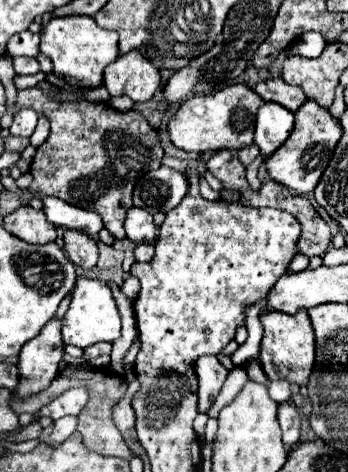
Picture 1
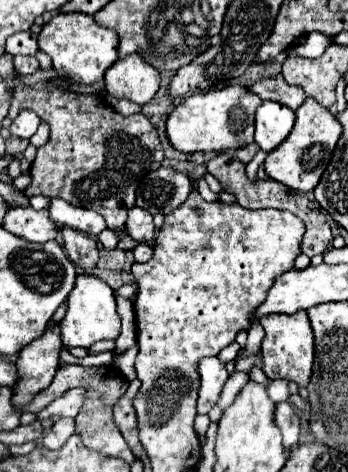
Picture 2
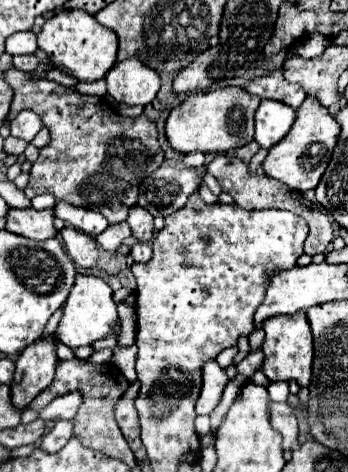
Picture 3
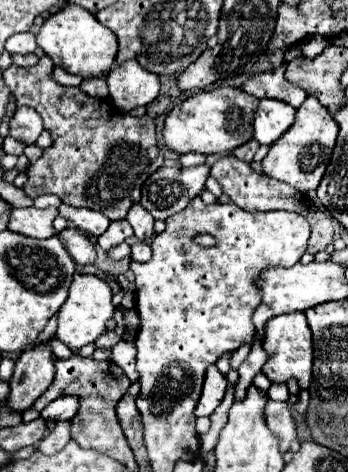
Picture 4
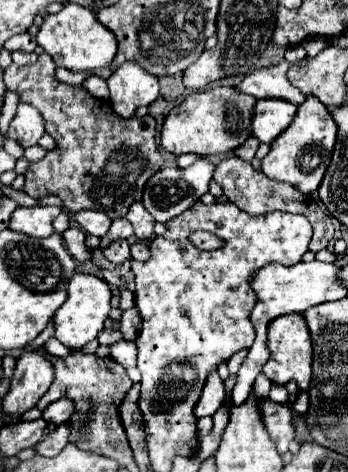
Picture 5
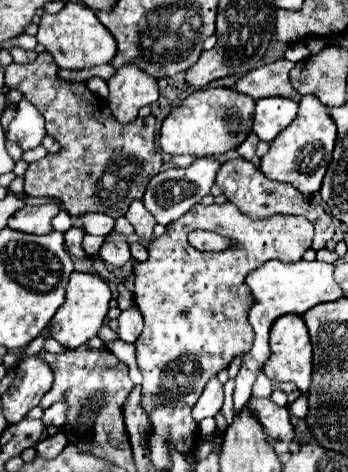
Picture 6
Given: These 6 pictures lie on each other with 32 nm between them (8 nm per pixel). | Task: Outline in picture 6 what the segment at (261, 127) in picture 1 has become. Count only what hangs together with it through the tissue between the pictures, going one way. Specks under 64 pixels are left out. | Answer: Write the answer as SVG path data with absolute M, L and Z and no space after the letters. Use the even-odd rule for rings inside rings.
M288 98L258 100L254 116L254 134L264 142L272 142L286 126L292 124L296 112L298 104Z

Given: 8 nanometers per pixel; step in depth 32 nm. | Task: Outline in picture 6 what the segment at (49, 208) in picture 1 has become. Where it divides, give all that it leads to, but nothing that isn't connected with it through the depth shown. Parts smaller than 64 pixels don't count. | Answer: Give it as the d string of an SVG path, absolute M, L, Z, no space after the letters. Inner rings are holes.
M100 212L80 214L78 222L82 224L86 234L94 234L94 236L106 236L106 234L110 234L110 230L114 226L114 218L110 218L108 214L100 214Z

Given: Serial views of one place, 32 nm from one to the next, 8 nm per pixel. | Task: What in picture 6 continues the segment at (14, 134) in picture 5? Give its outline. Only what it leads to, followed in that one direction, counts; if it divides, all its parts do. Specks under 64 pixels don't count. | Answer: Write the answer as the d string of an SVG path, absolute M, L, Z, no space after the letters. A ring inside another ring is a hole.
M22 100L18 104L18 112L14 120L8 126L6 138L20 144L22 150L30 150L40 144L44 134L46 130L44 130L42 114L32 104L28 104L28 100Z

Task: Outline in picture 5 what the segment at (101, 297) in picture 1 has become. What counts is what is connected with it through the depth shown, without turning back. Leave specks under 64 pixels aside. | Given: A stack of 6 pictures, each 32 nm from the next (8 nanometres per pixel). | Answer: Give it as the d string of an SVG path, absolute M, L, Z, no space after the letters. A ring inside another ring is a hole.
M74 272L72 280L68 284L68 298L60 306L60 312L56 312L56 316L54 316L54 322L56 322L54 336L72 350L80 350L84 344L98 338L98 334L104 330L106 320L110 318L110 310L112 310L110 298L112 298L112 292L110 292L110 286L106 280L92 276L92 274Z

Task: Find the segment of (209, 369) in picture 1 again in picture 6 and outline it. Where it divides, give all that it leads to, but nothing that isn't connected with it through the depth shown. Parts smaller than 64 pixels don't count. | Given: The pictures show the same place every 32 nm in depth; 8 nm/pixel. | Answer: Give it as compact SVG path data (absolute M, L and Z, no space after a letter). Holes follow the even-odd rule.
M214 376L206 384L206 388L204 388L202 396L198 398L196 406L192 408L192 418L196 422L200 422L206 416L216 416L222 408L222 402L224 402L224 390L222 390L222 384L220 384L218 376Z

